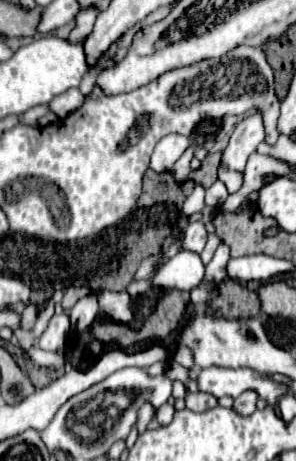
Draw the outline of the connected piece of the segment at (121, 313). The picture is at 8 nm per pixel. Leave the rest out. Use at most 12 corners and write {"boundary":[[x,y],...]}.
{"boundary":[[100,291],[100,309],[118,323],[130,323],[132,297]]}

